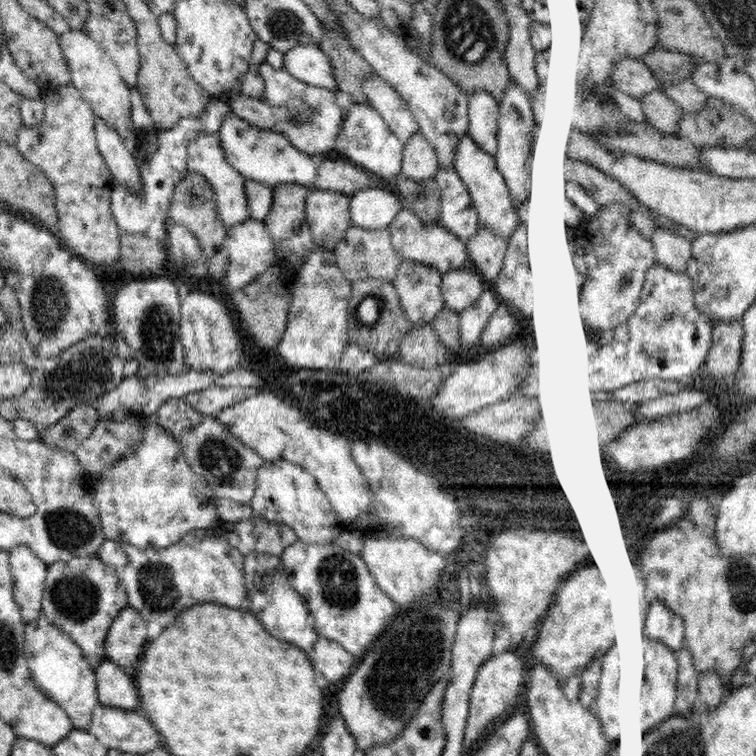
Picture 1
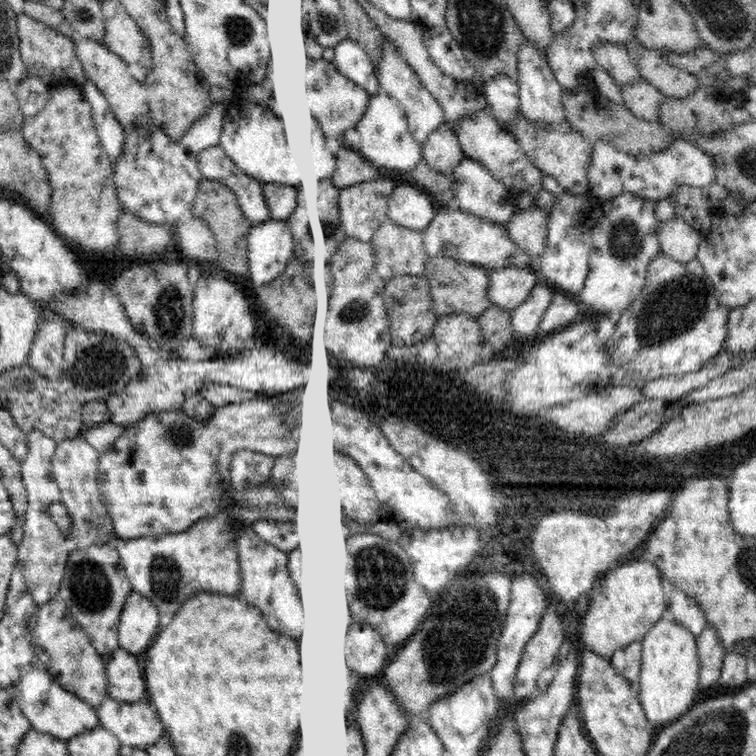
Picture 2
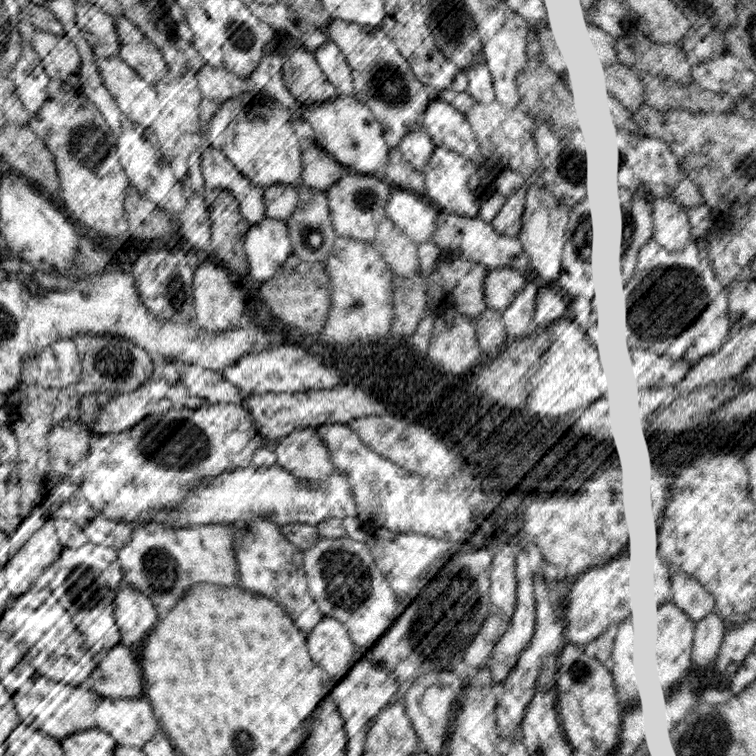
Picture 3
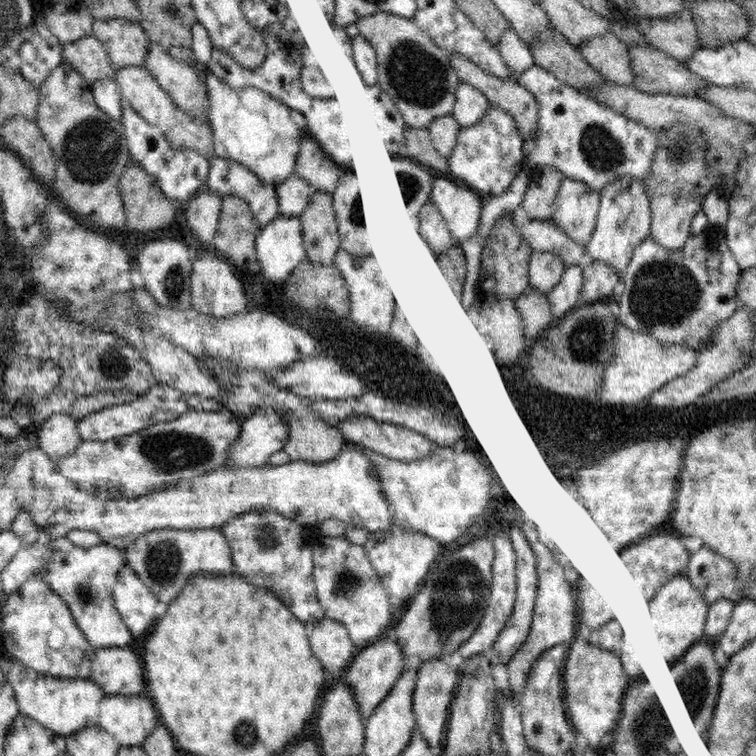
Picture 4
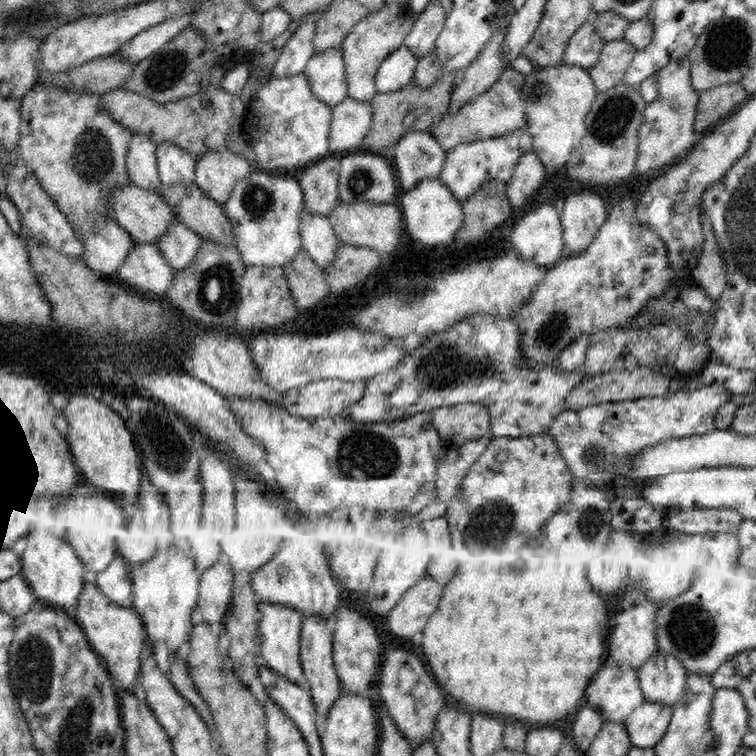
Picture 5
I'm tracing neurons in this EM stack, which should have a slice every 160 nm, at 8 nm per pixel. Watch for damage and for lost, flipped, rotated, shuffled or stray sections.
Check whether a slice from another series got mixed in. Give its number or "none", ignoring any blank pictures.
none

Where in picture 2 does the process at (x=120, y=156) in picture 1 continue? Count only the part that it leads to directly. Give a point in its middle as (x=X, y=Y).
(x=112, y=136)

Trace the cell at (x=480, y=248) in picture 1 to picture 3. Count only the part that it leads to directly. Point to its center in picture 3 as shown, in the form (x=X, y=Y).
(x=510, y=221)

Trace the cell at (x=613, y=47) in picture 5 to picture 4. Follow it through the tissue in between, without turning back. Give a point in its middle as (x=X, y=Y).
(x=89, y=57)

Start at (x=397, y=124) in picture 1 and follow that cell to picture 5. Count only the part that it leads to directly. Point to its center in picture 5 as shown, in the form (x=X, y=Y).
(x=373, y=39)

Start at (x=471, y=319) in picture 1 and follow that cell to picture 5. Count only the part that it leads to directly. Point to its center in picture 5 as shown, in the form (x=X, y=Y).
(x=145, y=268)

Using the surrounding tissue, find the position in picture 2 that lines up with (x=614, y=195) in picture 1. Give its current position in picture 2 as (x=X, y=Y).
(x=616, y=195)

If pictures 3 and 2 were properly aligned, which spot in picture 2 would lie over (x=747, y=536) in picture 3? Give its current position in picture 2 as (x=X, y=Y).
(x=747, y=537)

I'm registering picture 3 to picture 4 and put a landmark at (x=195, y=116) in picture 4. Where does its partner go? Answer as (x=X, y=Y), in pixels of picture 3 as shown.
(x=189, y=113)

